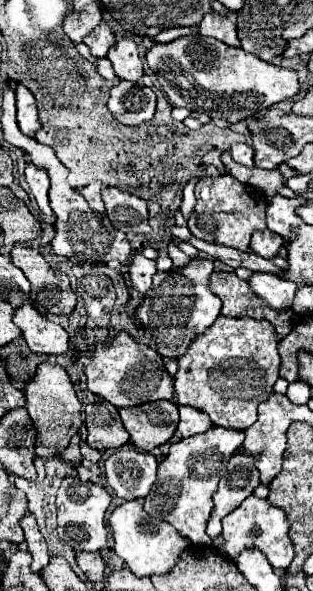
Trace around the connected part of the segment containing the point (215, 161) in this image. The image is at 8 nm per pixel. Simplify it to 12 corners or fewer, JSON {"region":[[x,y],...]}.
{"region":[[211,149],[205,153],[203,163],[213,165],[219,173],[225,173],[221,163],[221,151]]}

